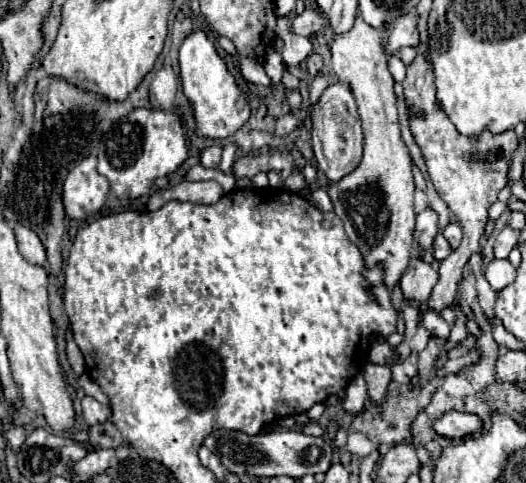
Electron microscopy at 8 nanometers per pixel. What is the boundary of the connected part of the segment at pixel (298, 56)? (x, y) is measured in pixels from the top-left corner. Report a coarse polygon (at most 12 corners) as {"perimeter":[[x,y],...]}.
{"perimeter":[[291,18],[277,20],[287,68],[301,64],[313,52],[309,38],[291,32]]}

